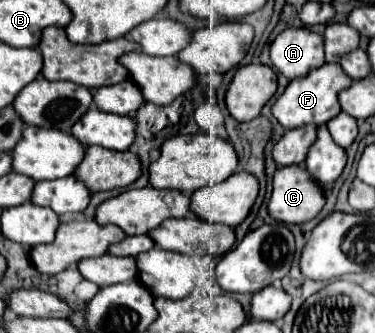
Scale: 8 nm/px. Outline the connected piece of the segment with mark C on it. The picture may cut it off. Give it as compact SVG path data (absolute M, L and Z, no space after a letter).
M285 166L275 172L269 212L285 224L301 224L315 218L325 206L321 186L303 166Z

